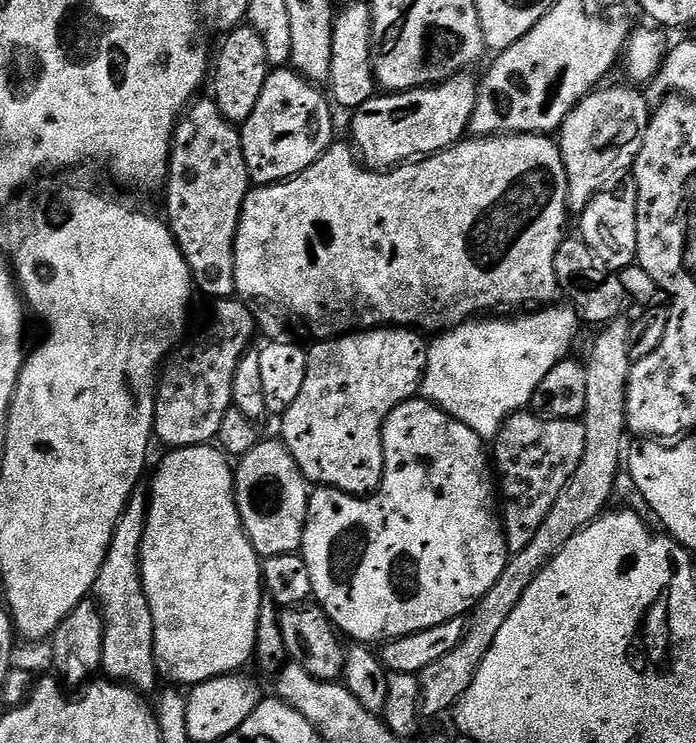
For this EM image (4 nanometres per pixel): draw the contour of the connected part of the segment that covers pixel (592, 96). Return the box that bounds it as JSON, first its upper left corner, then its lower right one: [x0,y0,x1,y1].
[558,85,650,213]

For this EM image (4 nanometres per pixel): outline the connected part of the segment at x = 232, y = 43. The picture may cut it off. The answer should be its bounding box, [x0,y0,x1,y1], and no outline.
[210,26,270,126]

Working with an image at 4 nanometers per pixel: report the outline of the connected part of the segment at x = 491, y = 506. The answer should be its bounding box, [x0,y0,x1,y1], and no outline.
[302,398,510,646]

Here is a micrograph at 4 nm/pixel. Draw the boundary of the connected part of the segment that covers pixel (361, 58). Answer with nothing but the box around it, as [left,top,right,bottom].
[327,3,378,110]

